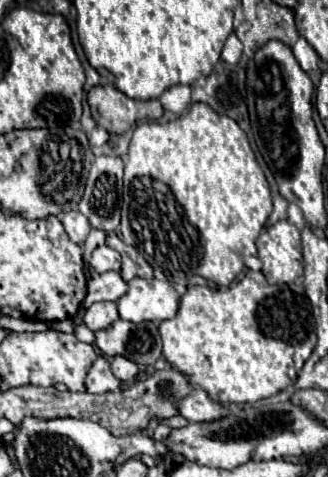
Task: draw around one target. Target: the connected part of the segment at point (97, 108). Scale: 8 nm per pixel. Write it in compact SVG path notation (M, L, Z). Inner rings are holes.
M113 85L93 87L87 93L87 103L95 123L103 127L107 133L125 133L135 123L135 111L129 111L127 115L127 105L129 105L127 95L123 95Z

